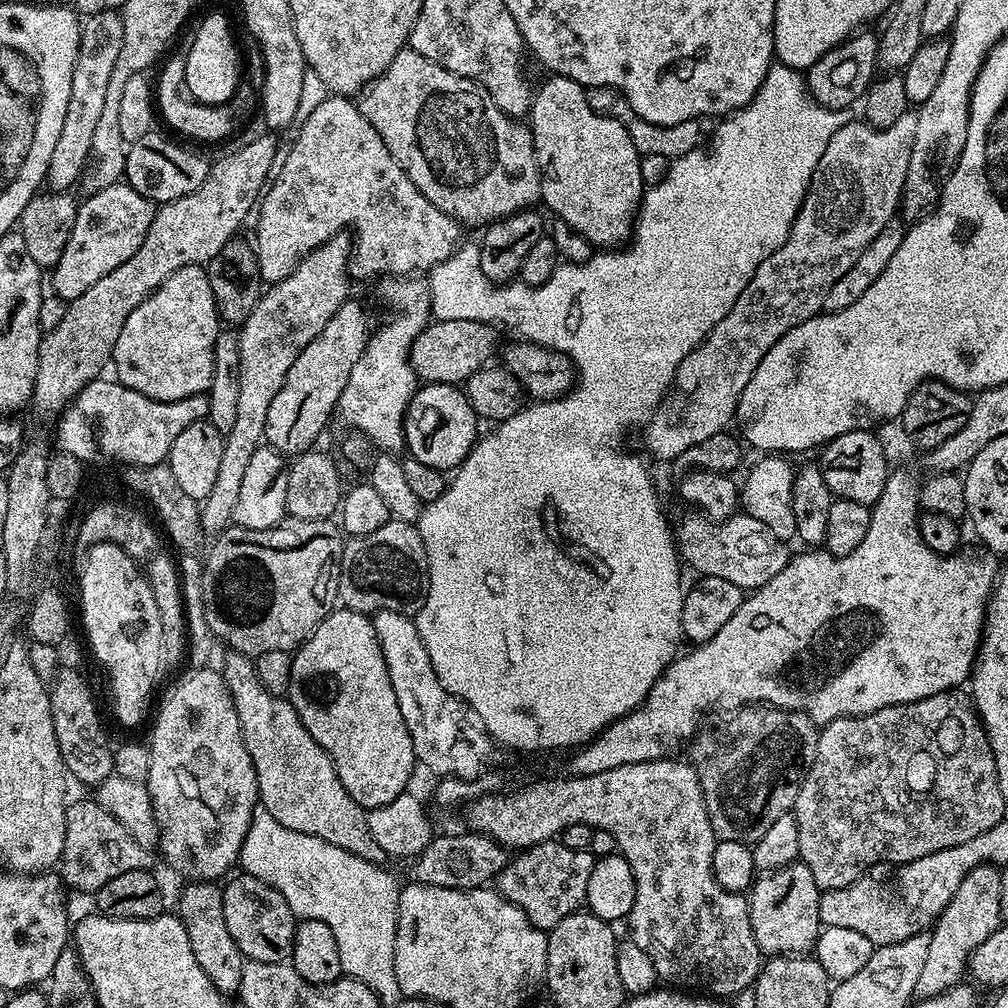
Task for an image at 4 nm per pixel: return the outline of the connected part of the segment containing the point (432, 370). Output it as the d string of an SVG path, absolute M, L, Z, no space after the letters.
M436 320L418 334L412 344L412 368L417 377L429 384L454 384L468 381L476 371L485 367L492 355L497 355L497 329L491 324L469 320Z

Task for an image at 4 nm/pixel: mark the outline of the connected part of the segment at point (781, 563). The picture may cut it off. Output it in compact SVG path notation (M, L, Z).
M706 514L688 516L674 528L674 539L680 559L700 576L726 578L734 586L745 590L761 588L778 570L782 570L790 559L789 545L779 540L758 518L737 514L728 520L712 520Z

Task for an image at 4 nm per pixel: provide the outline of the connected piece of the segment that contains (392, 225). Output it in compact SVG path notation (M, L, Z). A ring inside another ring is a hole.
M333 95L328 99L332 100L320 100L309 110L308 117L305 118L304 125L301 126L300 133L297 134L296 141L292 144L292 149L285 156L283 153L278 164L278 171L271 183L267 185L266 191L259 201L258 216L260 212L260 221L256 224L254 249L257 266L260 268L261 281L268 286L278 283L282 278L290 275L300 265L300 261L312 253L312 249L322 246L332 236L337 236L340 232L348 229L351 229L354 233L354 251L350 261L350 272L355 279L356 276L358 279L364 280L367 276L380 278L385 274L388 276L424 274L435 267L436 264L450 258L462 240L462 237L460 237L462 228L458 221L447 216L442 210L438 210L438 206L434 206L434 202L430 202L430 198L426 198L426 194L422 194L422 190L418 190L418 186L414 186L414 182L410 182L410 178L404 173L402 166L398 166L398 162L390 154L390 150L386 150L386 142L382 142L378 130L374 130L374 126L370 126L370 122L360 113L359 107L351 99L338 95Z

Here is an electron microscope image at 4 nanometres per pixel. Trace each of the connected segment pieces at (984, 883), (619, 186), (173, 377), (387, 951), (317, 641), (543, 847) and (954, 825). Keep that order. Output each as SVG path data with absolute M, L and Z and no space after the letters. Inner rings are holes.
M979 864L962 878L962 886L954 890L954 898L942 910L930 929L930 950L926 950L926 963L918 977L917 997L942 994L961 983L968 972L968 958L998 930L1002 923L1002 882L1000 868L995 864Z
M552 74L547 78L549 80L541 88L538 88L538 91L535 93L530 109L530 121L532 120L530 131L532 133L532 145L536 151L536 164L540 168L540 195L543 203L548 203L549 210L553 212L551 215L555 219L565 220L571 228L578 230L578 234L582 234L582 238L586 238L597 249L615 249L617 246L623 245L631 237L634 221L640 211L640 202L644 199L646 185L642 178L642 170L640 169L641 155L637 152L634 142L630 138L630 134L617 120L590 110L590 106L584 97L584 85L576 80L571 80L568 76Z
M198 264L174 270L122 322L122 334L118 334L111 359L116 364L115 379L138 394L146 394L146 398L162 402L207 393L214 374L216 335L221 331L207 271Z
M258 806L252 815L250 830L242 842L238 861L239 867L247 875L269 884L290 906L290 910L300 920L326 922L334 933L334 942L338 942L338 958L342 958L342 973L358 982L365 983L376 992L381 1005L394 1006L401 1000L398 974L394 974L394 946L396 945L396 927L398 926L398 902L401 885L387 872L387 867L372 864L366 858L358 858L342 846L334 846L322 838L310 834L298 834L282 826L266 809Z
M337 607L312 631L312 637L295 649L292 656L286 696L300 715L302 726L306 726L314 742L326 750L342 786L346 786L346 794L350 794L358 806L365 810L381 808L409 791L412 771L418 768L414 742L410 742L406 722L402 722L402 710L398 710L398 697L394 695L394 686L390 686L378 634L365 613Z
M547 840L535 844L532 848L517 851L508 861L508 865L501 870L494 881L495 891L514 906L518 906L526 914L526 918L535 928L551 930L570 914L581 911L586 904L586 886L590 886L590 874L594 870L597 857L587 850L570 850L556 840Z
M949 688L947 692L930 694L926 698L914 700L909 704L894 704L892 706L886 706L880 710L874 710L865 716L843 716L837 720L831 720L828 724L823 725L823 727L819 729L816 737L816 756L812 759L812 763L808 765L804 773L804 781L798 790L794 815L798 822L798 850L800 851L799 863L810 866L810 874L814 874L814 882L818 882L820 889L845 888L846 886L853 884L859 876L863 876L869 870L883 865L880 864L883 860L888 864L893 864L893 866L909 864L910 862L914 862L914 858L926 858L926 854L934 854L938 850L946 850L950 846L962 846L962 842L970 842L970 838L978 838L978 834L986 834L986 830L990 830L990 826L994 826L999 820L1005 819L1006 812L1004 812L1004 808L1006 808L1006 801L1002 798L1002 790L998 786L998 770L996 769L996 763L994 762L994 754L990 750L988 735L984 729L983 722L980 721L980 715L976 712L976 704L967 691L961 690L960 688Z

